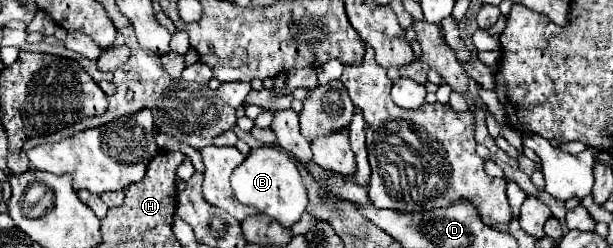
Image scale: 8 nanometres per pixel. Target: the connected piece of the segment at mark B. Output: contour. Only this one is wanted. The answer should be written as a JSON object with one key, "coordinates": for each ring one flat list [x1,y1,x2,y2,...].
{"coordinates":[[261,146,251,150,251,154,233,170,231,176,231,188,235,192,235,198,241,204,253,206,259,212,271,216,281,226,293,226,307,206,307,192,301,180,301,174,291,160,291,156,275,146]]}

